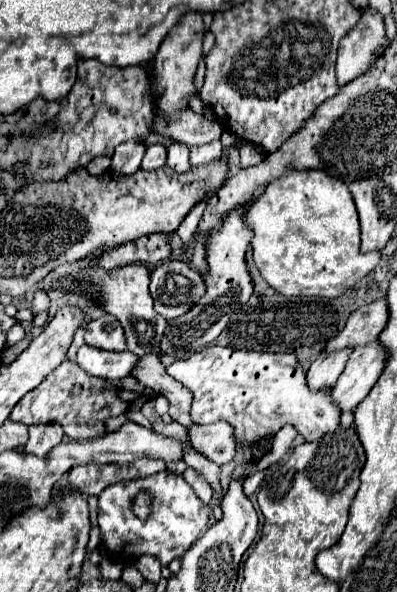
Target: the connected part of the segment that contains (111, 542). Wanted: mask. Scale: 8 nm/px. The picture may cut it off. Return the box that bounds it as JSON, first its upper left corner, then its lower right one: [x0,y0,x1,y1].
[97,470,209,566]

